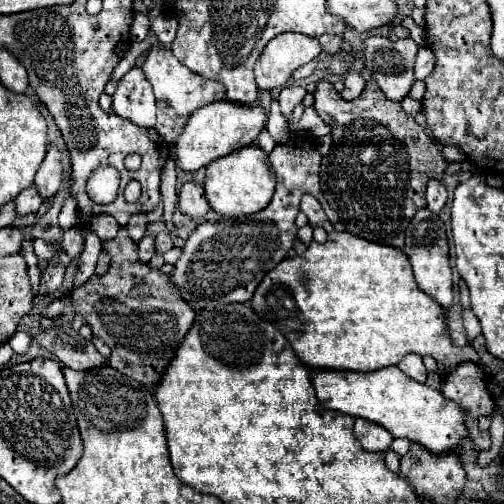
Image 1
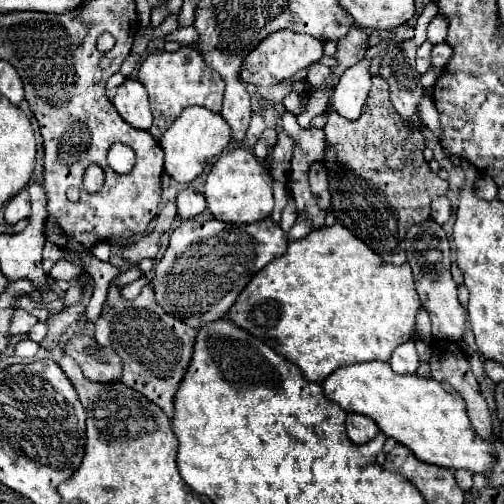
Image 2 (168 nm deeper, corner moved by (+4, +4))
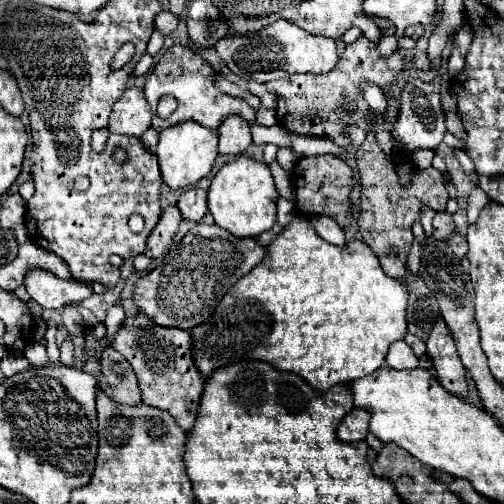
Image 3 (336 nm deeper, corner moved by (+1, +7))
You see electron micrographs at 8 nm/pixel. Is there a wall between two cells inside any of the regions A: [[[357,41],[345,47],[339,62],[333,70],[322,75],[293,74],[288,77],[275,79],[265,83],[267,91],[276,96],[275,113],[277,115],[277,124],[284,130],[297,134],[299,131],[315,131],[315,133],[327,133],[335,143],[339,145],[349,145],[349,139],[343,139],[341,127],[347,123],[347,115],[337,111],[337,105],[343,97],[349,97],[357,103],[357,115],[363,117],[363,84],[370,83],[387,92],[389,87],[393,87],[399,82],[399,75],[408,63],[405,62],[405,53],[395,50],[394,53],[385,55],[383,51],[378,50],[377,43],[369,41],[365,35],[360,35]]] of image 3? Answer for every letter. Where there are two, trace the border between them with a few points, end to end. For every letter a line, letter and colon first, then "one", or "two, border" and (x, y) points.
A: one

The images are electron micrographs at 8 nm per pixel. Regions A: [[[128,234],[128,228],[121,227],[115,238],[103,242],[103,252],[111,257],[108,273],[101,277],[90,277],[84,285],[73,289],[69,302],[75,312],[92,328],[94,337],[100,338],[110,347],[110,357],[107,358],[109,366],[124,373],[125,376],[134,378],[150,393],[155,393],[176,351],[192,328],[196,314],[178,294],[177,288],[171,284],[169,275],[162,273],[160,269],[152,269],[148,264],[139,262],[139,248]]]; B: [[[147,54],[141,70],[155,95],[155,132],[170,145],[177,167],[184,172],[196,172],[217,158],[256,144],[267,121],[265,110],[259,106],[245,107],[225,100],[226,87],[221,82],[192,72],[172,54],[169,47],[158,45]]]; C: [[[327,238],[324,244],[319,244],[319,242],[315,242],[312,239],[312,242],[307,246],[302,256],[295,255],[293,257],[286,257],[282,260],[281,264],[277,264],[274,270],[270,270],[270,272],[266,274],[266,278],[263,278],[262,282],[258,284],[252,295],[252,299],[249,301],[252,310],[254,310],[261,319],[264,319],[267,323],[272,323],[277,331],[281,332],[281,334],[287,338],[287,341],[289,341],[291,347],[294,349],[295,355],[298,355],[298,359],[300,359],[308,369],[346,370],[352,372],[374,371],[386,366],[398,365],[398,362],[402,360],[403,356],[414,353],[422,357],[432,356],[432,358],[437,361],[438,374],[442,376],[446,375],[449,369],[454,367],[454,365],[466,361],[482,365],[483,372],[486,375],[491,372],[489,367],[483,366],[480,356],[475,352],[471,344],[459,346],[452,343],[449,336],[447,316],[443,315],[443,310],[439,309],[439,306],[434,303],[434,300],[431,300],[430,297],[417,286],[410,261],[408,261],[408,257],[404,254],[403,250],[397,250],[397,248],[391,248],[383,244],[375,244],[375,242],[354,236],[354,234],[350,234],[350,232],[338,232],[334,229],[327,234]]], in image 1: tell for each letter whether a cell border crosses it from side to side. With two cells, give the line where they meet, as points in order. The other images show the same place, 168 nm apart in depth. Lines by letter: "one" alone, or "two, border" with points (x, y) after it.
A: one
B: two, border (224, 100), (206, 103), (198, 107), (187, 118), (181, 131), (170, 145)
C: one

